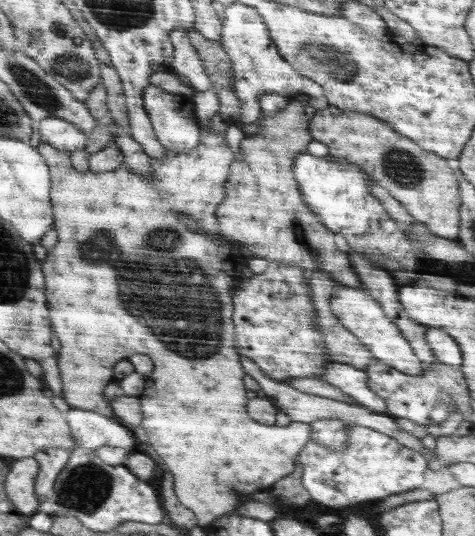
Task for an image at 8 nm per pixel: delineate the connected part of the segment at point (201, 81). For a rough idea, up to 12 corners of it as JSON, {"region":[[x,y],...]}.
{"region":[[186,26],[171,34],[176,74],[194,90],[212,88],[203,59],[188,38]]}

